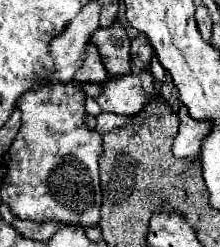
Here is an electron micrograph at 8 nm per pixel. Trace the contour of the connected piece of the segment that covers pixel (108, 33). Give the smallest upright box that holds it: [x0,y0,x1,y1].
[91,21,131,79]

